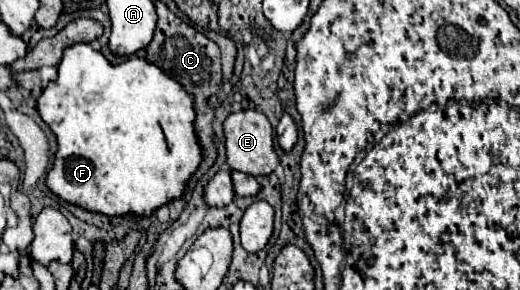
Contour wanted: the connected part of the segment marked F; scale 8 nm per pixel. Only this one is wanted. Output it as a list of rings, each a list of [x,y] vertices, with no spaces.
[[[88,43],[72,45],[62,55],[58,77],[38,97],[36,109],[58,143],[46,187],[60,199],[94,213],[152,215],[158,207],[182,197],[186,181],[202,161],[198,137],[194,135],[194,99],[186,95],[186,89],[174,77],[140,57],[112,65]]]

